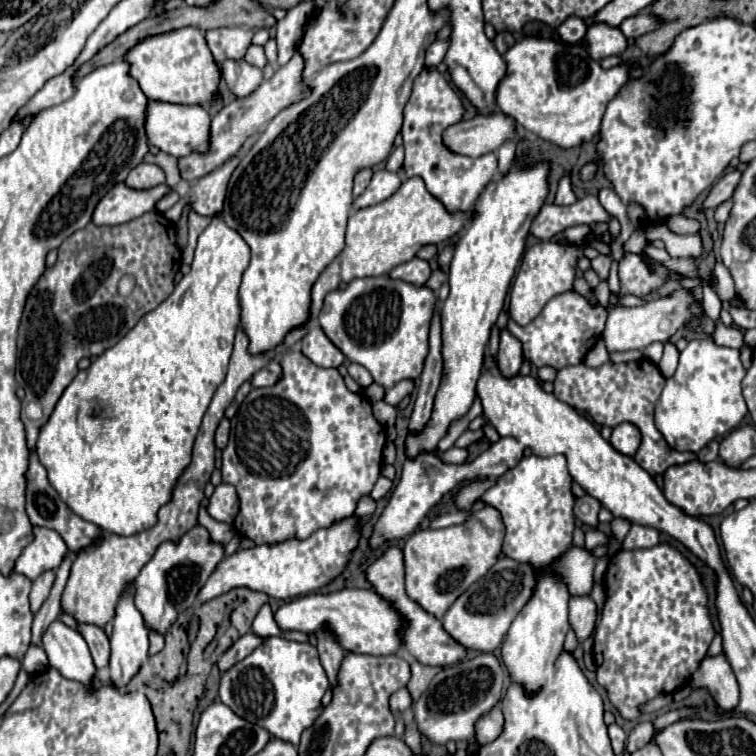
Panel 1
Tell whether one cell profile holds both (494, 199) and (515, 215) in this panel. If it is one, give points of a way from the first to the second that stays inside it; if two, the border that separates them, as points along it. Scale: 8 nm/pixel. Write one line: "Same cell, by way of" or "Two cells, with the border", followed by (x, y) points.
Same cell, by way of (513, 197)

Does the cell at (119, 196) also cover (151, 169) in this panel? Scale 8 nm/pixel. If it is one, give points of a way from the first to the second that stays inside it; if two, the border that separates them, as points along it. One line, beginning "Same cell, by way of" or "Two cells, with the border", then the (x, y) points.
Two cells, with the border (125, 183), (129, 188), (134, 188), (135, 190), (146, 190), (149, 188), (154, 188), (159, 184), (166, 183)

